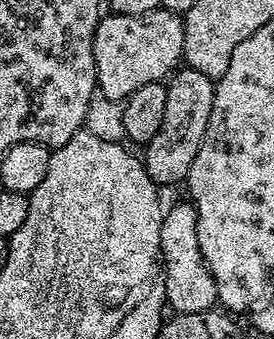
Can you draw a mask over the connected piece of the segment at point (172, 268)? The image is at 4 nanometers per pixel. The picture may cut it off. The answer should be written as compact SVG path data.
M193 203L178 204L165 213L160 226L161 261L166 278L166 302L175 313L209 312L218 304L218 291L212 274L200 254Z

